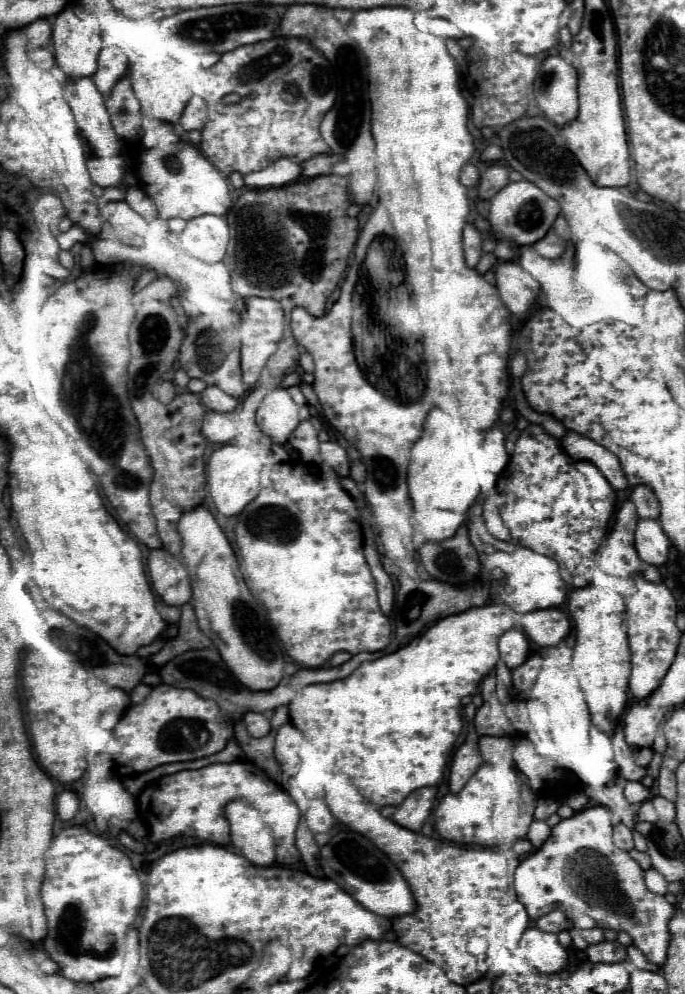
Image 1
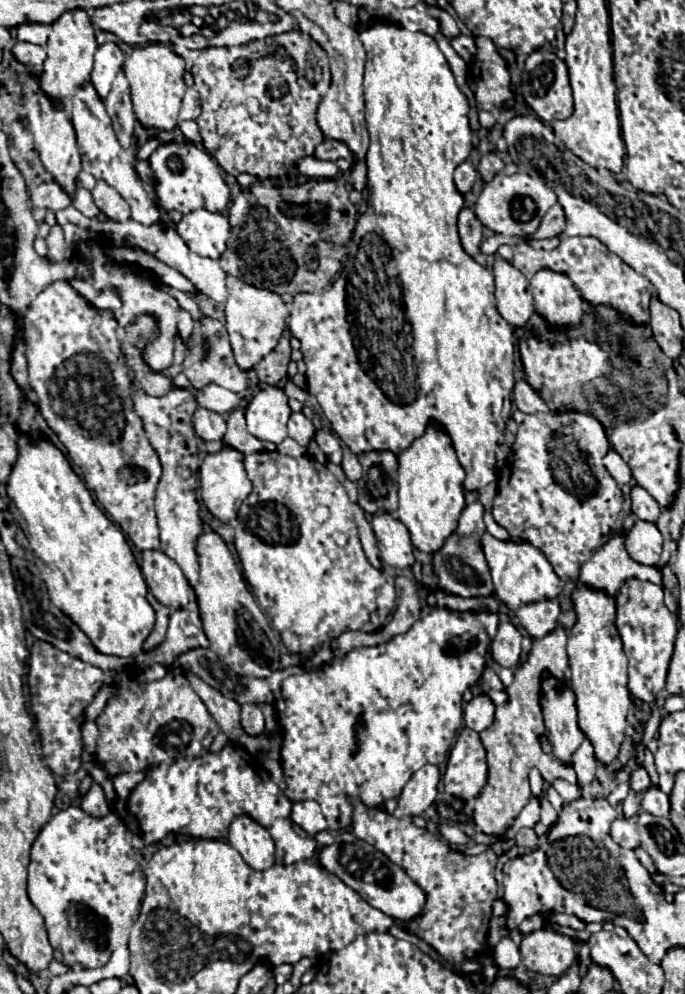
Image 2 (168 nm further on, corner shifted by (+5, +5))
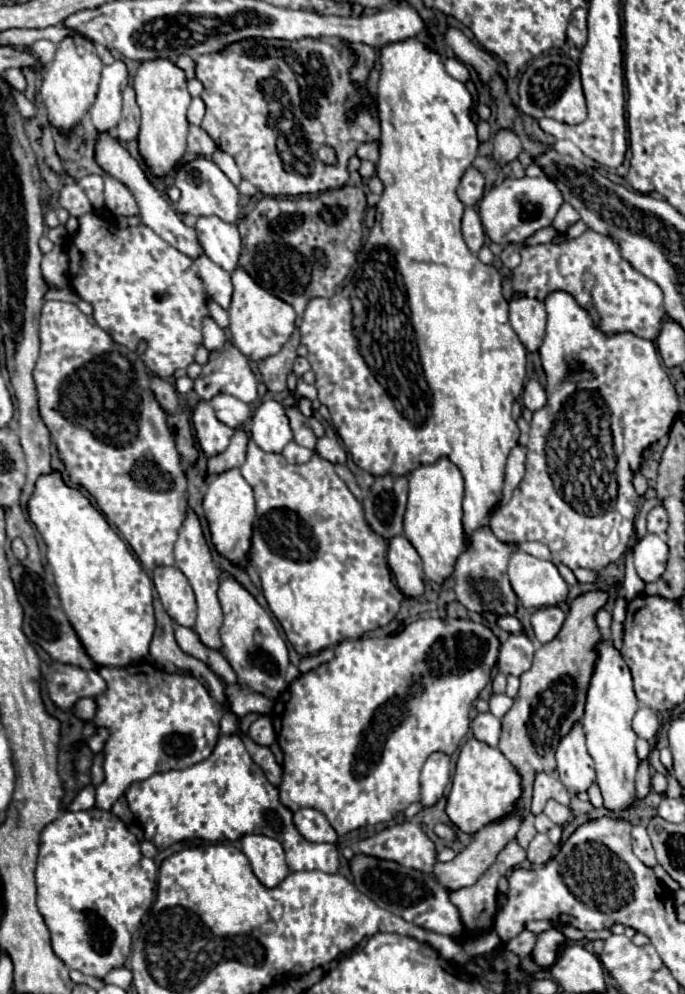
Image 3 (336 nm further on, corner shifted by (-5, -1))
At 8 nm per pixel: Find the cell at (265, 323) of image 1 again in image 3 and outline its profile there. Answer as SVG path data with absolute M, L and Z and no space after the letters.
M243 266L235 268L235 272L231 274L231 282L233 282L233 302L229 308L231 320L229 330L233 336L233 344L255 362L277 354L295 330L295 310L287 302L275 298L259 284L255 284L255 280L247 274Z

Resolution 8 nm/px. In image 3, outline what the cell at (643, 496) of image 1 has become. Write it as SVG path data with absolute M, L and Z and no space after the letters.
M657 506L647 514L647 530L653 532L653 534L659 534L659 536L665 534L665 530L667 530L667 512L665 512L663 506Z

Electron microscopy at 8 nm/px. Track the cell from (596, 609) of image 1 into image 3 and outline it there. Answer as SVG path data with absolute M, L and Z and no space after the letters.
M609 640L599 644L599 660L595 664L595 672L591 678L591 686L587 692L585 716L581 720L585 736L587 736L587 750L595 762L597 770L597 786L603 794L603 806L609 812L623 812L635 804L635 772L637 772L637 754L635 754L635 740L637 734L631 728L631 720L639 708L637 696L633 692L633 680L627 664L621 658L621 652Z

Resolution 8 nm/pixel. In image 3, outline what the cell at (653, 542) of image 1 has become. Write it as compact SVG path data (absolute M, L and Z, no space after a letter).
M647 534L637 542L637 546L633 550L635 570L645 584L659 580L659 576L665 572L667 552L669 552L669 548L667 548L665 540L657 534Z

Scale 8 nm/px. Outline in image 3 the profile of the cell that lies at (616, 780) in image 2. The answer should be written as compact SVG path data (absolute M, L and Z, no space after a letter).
M575 724L557 746L557 776L573 796L585 792L595 782L595 768L585 748L581 724Z

